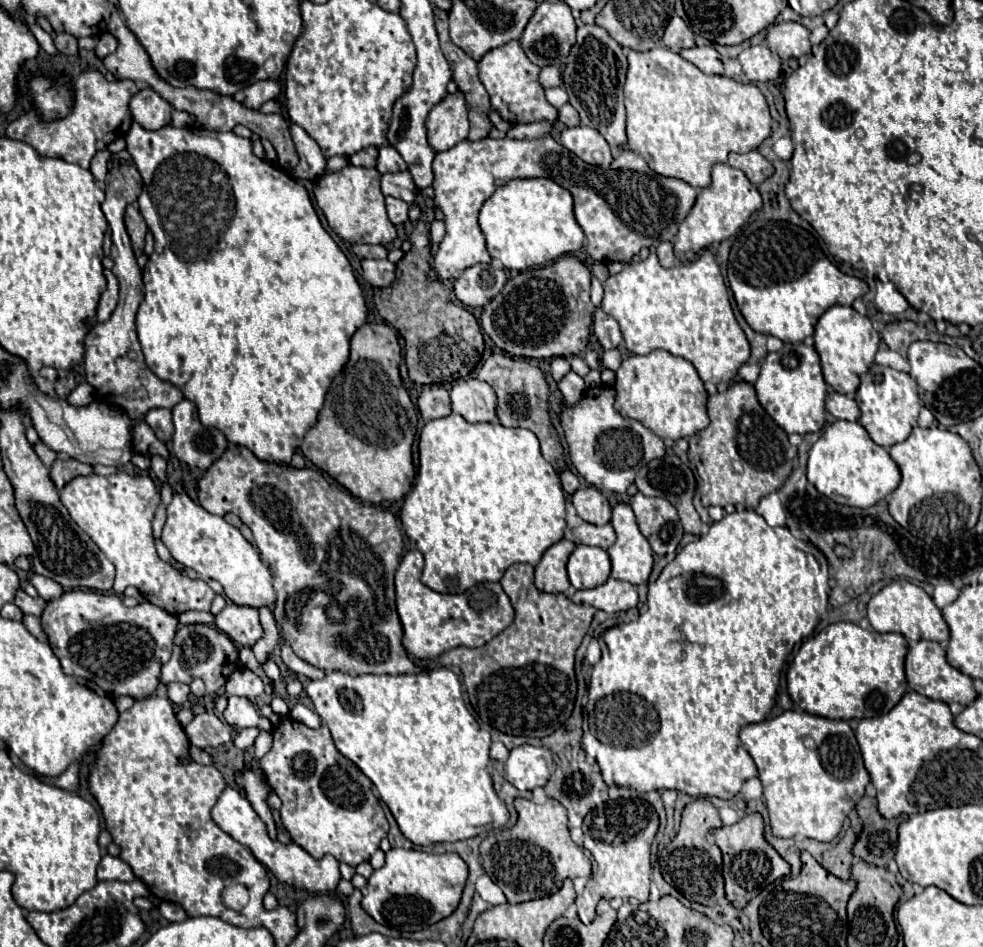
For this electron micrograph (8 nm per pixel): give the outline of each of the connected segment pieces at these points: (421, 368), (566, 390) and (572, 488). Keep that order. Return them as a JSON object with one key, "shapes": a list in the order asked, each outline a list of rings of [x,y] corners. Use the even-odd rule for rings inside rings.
{"shapes":[[[[418,222],[410,234],[412,250],[396,264],[396,280],[386,288],[374,288],[378,314],[404,336],[408,376],[414,384],[446,384],[466,378],[482,358],[484,340],[474,314],[454,300],[452,290],[442,282],[428,282],[430,234],[424,222]]],[[[568,372],[568,374],[558,382],[558,390],[562,392],[566,404],[568,404],[570,408],[576,408],[576,406],[580,404],[582,396],[584,396],[586,386],[584,386],[584,380],[582,380],[578,374]]],[[[562,470],[560,480],[562,480],[562,488],[564,488],[568,494],[574,494],[574,492],[578,490],[578,486],[580,486],[580,482],[578,482],[576,474],[572,474],[570,470]]]]}

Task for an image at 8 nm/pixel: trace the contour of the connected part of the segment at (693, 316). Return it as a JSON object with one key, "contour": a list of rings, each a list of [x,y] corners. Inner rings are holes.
{"contour":[[[703,250],[694,261],[676,264],[674,268],[662,268],[652,252],[642,262],[624,264],[620,274],[604,282],[602,310],[620,324],[630,352],[650,354],[652,350],[664,348],[692,362],[704,382],[730,382],[738,368],[750,358],[751,349],[734,318],[736,310],[740,310],[727,280],[727,263],[721,263],[720,268],[708,250]]]}

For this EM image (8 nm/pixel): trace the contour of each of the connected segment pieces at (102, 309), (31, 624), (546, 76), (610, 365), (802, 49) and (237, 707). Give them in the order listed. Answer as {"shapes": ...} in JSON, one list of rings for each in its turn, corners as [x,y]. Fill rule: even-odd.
{"shapes":[[[[104,270],[104,276],[106,276],[106,282],[108,282],[108,288],[102,292],[100,302],[98,302],[98,312],[96,312],[98,322],[108,320],[110,314],[112,314],[112,310],[118,304],[118,288],[114,288],[116,286],[116,280],[114,280],[114,276],[112,276],[110,270]]],[[[24,614],[24,616],[22,616],[22,624],[24,624],[24,626],[28,628],[28,632],[32,632],[40,642],[48,644],[48,640],[46,640],[46,636],[44,636],[44,630],[42,630],[42,624],[40,624],[40,618],[30,616],[30,614]]],[[[552,66],[552,68],[544,68],[540,72],[540,84],[544,88],[552,88],[552,86],[562,86],[562,76],[560,76],[560,68]]],[[[606,350],[602,354],[602,366],[608,368],[608,370],[614,370],[616,372],[620,368],[620,362],[622,362],[622,356],[620,356],[618,350]]],[[[782,22],[768,28],[764,44],[780,58],[798,58],[810,52],[810,32],[800,22]]],[[[240,696],[228,698],[228,706],[224,710],[224,720],[236,728],[258,726],[260,730],[272,730],[270,722],[264,716],[256,714],[252,702],[248,702],[248,698],[240,698]]]]}

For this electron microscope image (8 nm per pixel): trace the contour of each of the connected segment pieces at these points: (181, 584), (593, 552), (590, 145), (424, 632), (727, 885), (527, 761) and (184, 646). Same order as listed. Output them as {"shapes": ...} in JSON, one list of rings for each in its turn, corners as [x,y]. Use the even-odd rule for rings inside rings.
{"shapes":[[[[126,472],[112,476],[78,476],[64,486],[60,500],[68,508],[72,520],[116,566],[116,594],[122,594],[128,586],[134,586],[148,602],[174,616],[186,610],[210,610],[214,600],[212,588],[204,580],[190,580],[188,576],[182,576],[176,568],[160,560],[156,552],[152,520],[160,504],[160,492],[150,476],[130,476]]],[[[578,544],[568,560],[568,578],[576,590],[596,588],[610,576],[610,558],[606,550]]],[[[588,126],[564,128],[560,134],[560,142],[564,148],[568,148],[572,154],[576,154],[588,164],[606,168],[612,162],[608,142],[594,128],[588,128]]],[[[414,550],[406,552],[396,570],[396,610],[402,622],[402,644],[412,658],[426,660],[438,658],[440,654],[456,646],[484,646],[496,634],[500,634],[514,620],[514,610],[508,596],[504,594],[498,582],[480,582],[476,584],[476,610],[470,606],[470,592],[444,596],[422,584],[422,566],[424,556]]],[[[748,814],[732,826],[722,826],[712,830],[712,836],[722,850],[724,858],[724,890],[726,900],[734,908],[744,908],[762,888],[770,886],[774,880],[790,874],[790,864],[780,858],[780,854],[764,840],[764,822],[760,814]]],[[[518,746],[510,752],[510,758],[504,764],[504,778],[516,786],[518,790],[534,790],[536,786],[544,786],[550,778],[554,770],[554,762],[552,762],[552,754],[548,748],[538,748],[538,746]]],[[[186,624],[186,626],[180,626],[176,632],[174,652],[172,652],[172,658],[162,666],[160,682],[164,686],[168,686],[170,682],[190,684],[194,678],[202,678],[206,682],[208,694],[216,694],[224,686],[228,676],[238,668],[242,668],[238,660],[238,648],[224,632],[208,624]]]]}

